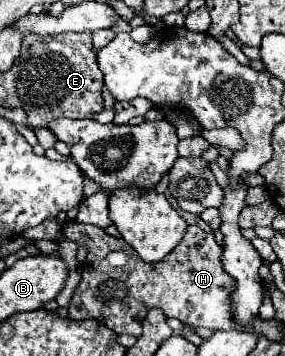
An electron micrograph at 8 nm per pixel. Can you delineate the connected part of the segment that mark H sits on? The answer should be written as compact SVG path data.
M68 221L62 233L66 239L90 249L86 261L82 263L82 281L68 307L70 319L98 319L118 335L124 333L136 337L136 327L140 327L146 313L158 307L166 317L176 317L190 327L238 327L230 311L230 291L234 289L234 279L230 279L222 267L222 247L216 243L212 233L206 233L196 225L188 227L174 251L158 263L138 259L136 251L124 239L110 237L104 229L94 225Z

